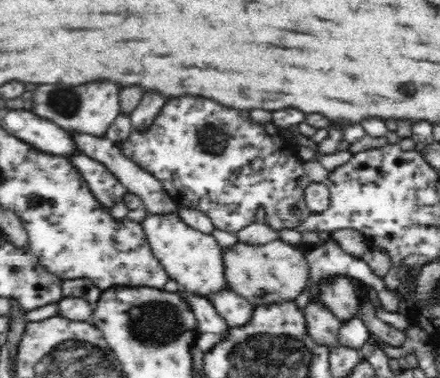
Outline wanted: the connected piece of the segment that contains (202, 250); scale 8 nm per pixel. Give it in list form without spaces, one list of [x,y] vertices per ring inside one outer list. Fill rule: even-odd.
[[[147,211],[140,224],[151,253],[164,267],[168,277],[174,279],[180,287],[206,297],[209,292],[228,286],[223,277],[222,248],[212,234],[185,224],[178,213],[173,211]]]

